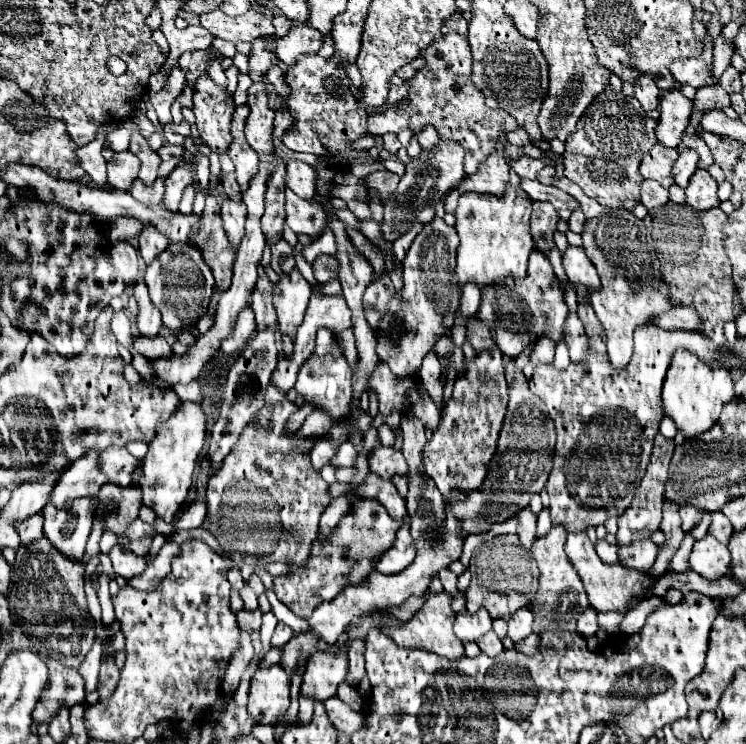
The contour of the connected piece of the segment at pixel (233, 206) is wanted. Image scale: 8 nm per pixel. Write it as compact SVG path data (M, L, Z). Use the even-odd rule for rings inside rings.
M226 198L222 204L222 220L228 240L236 250L244 238L244 218L246 218L246 206L242 202L234 202Z

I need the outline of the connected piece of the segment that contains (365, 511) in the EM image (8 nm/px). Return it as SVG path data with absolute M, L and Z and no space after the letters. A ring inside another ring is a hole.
M362 498L354 502L352 512L346 512L340 524L332 528L328 536L324 536L322 532L316 534L304 566L290 562L290 574L274 578L274 592L278 600L284 602L296 616L310 618L314 608L322 600L332 600L346 588L346 584L360 584L368 578L378 558L392 547L396 530L400 526L402 524L390 518L386 508L378 504L378 500Z

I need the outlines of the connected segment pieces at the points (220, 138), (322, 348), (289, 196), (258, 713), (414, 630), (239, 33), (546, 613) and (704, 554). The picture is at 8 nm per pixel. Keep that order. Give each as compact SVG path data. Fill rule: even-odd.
M204 76L194 86L194 114L196 128L200 132L202 142L220 154L228 154L230 146L230 118L234 112L232 98L228 98L226 88L218 88L210 76Z
M322 328L318 332L314 354L302 364L296 380L296 392L306 396L308 402L314 402L316 406L322 406L334 420L342 420L350 414L350 400L352 400L352 370L336 342L336 336L332 330Z
M286 186L286 224L294 232L302 232L318 238L324 228L324 208L312 200L304 200Z
M278 664L258 670L248 692L248 712L260 724L272 724L290 704L290 676Z
M442 592L442 594L430 594L424 602L424 606L412 616L412 620L408 620L402 628L392 628L386 630L386 634L402 648L420 648L426 652L434 652L438 656L444 658L462 658L464 656L464 644L454 636L452 632L452 624L454 624L454 616L456 612L452 610L452 596Z
M250 8L242 16L228 16L222 10L212 10L206 14L200 14L200 24L216 38L228 40L232 44L238 42L252 42L258 36L273 36L275 28L272 20L268 20L262 12L256 12Z
M556 524L544 536L536 538L530 548L540 568L540 586L536 596L532 598L532 612L536 610L534 616L538 622L546 622L546 620L556 622L558 628L562 628L564 632L576 632L576 620L586 608L590 608L590 602L578 572L574 570L572 562L564 552L564 542L566 542L566 528L562 524Z
M706 534L704 538L694 542L694 548L688 558L688 568L698 572L708 580L716 580L728 574L730 566L730 552L728 546L718 542L714 536Z

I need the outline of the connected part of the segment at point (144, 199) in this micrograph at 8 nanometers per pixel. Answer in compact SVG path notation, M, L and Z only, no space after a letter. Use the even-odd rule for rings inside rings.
M159 177L152 186L145 186L140 180L136 180L134 186L132 186L132 190L130 190L130 194L132 194L137 201L147 206L162 204L165 193L164 181L163 178Z

